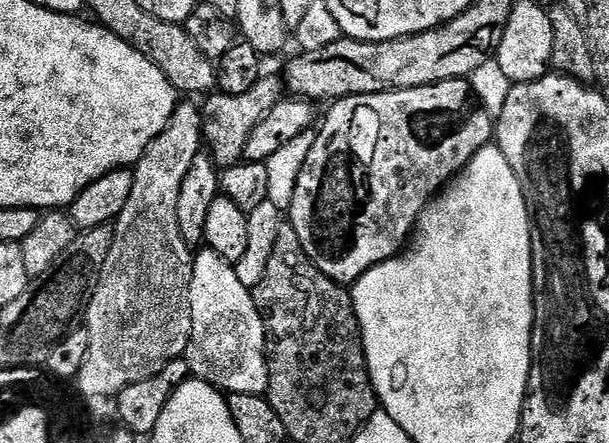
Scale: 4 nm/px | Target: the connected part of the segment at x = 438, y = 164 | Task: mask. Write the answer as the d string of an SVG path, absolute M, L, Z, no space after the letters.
M467 79L442 81L436 85L412 89L395 89L392 93L374 93L373 95L362 93L356 97L341 97L328 109L331 110L328 111L323 126L321 126L321 121L315 133L313 151L309 151L309 159L305 159L305 167L301 167L301 175L297 175L297 189L293 191L289 223L293 231L297 231L297 239L301 239L301 247L305 247L305 255L308 259L329 279L333 279L344 287L351 287L370 269L396 256L406 246L421 211L430 203L431 198L436 196L455 174L461 172L471 162L473 155L477 155L481 147L492 144L493 117L492 114L486 113L483 106L475 100L475 95L471 92L471 82Z

